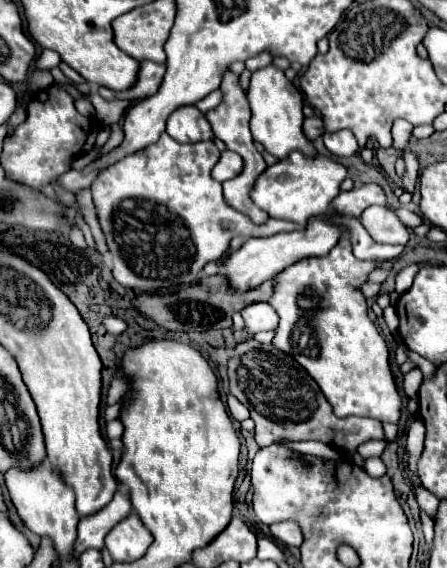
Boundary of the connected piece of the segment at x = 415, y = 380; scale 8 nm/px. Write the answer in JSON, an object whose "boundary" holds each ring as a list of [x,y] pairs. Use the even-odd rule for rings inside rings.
{"boundary":[[[418,370],[408,372],[408,374],[404,376],[404,384],[402,384],[402,388],[404,388],[404,392],[406,392],[408,398],[416,398],[420,382],[422,382],[422,372],[418,372]]]}

